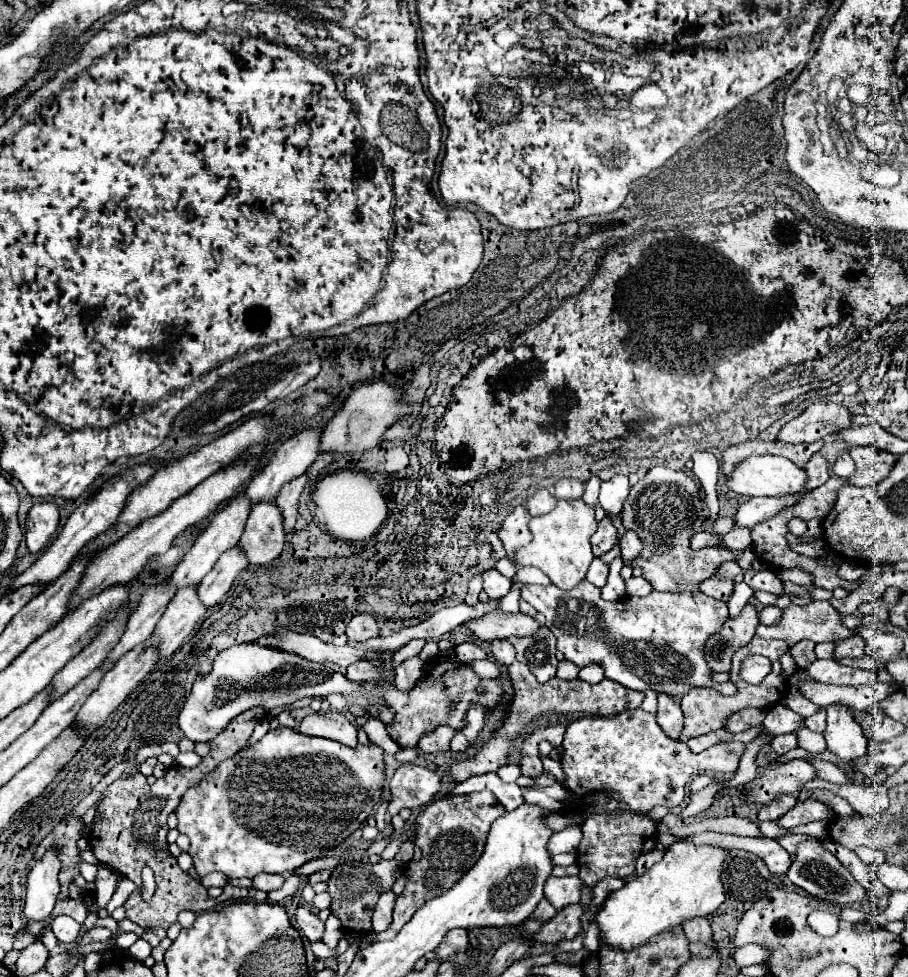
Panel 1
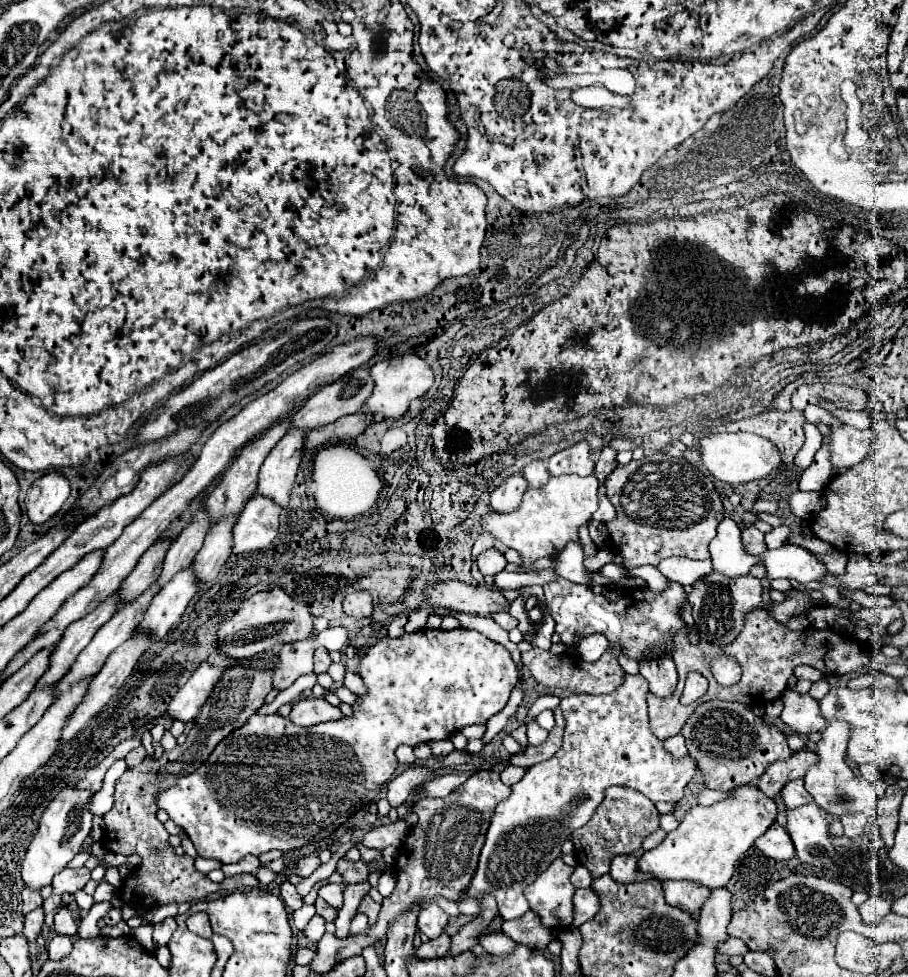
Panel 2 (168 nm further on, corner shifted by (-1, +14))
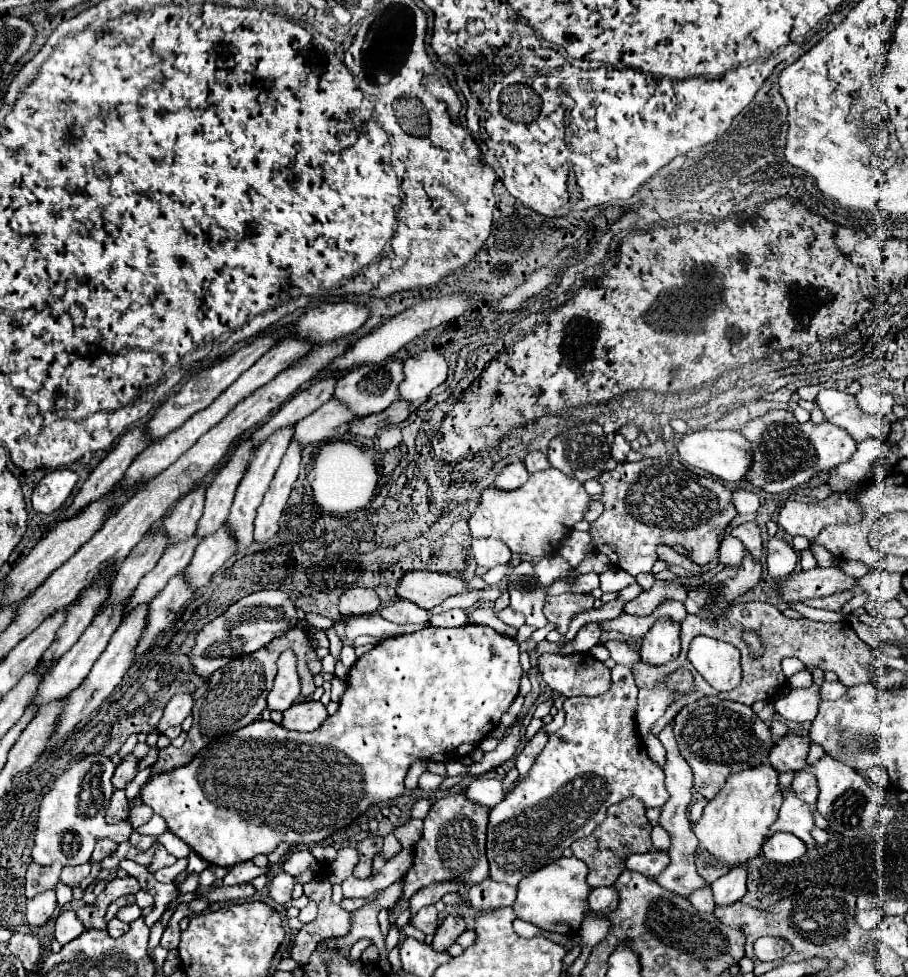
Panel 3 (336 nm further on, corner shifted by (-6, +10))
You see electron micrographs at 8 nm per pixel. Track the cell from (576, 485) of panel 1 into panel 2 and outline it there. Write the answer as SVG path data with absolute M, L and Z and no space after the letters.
M579 441L567 449L561 449L553 453L547 459L547 469L551 475L563 475L563 473L575 473L581 477L587 477L593 473L595 451L587 441Z

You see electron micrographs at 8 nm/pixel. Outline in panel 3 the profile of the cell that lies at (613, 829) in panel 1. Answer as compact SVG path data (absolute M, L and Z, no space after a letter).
M626 797L624 801L610 805L606 819L594 829L590 837L578 839L572 845L572 851L578 859L582 859L588 865L588 885L590 887L604 887L612 885L618 875L624 871L624 865L620 857L630 853L646 853L650 849L650 831L652 825L646 819L646 807L636 797Z

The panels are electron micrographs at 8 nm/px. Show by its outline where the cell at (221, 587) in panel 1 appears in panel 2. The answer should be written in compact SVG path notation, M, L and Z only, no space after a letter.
M255 495L233 527L233 557L265 549L277 537L281 509L267 497Z

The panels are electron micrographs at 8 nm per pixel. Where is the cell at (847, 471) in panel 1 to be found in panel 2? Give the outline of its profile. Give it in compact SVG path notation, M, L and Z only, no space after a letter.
M809 405L807 409L803 409L803 415L805 415L805 419L807 419L807 421L811 421L811 423L823 421L825 425L841 425L841 421L839 421L839 419L831 417L827 411L819 409L817 405Z

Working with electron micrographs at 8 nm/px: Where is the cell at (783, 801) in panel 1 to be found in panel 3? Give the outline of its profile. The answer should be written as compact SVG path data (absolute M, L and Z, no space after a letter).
M786 735L770 751L770 765L778 773L786 773L786 771L798 773L798 771L806 769L806 765L808 765L806 763L808 751L810 751L810 739L808 737Z

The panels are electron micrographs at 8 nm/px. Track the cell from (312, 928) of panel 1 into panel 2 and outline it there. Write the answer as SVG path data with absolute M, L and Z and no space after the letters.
M283 881L281 885L281 899L285 901L285 905L289 907L289 909L299 909L301 905L303 905L303 899L299 897L299 893L295 891L295 885L293 883L289 883L289 881Z

